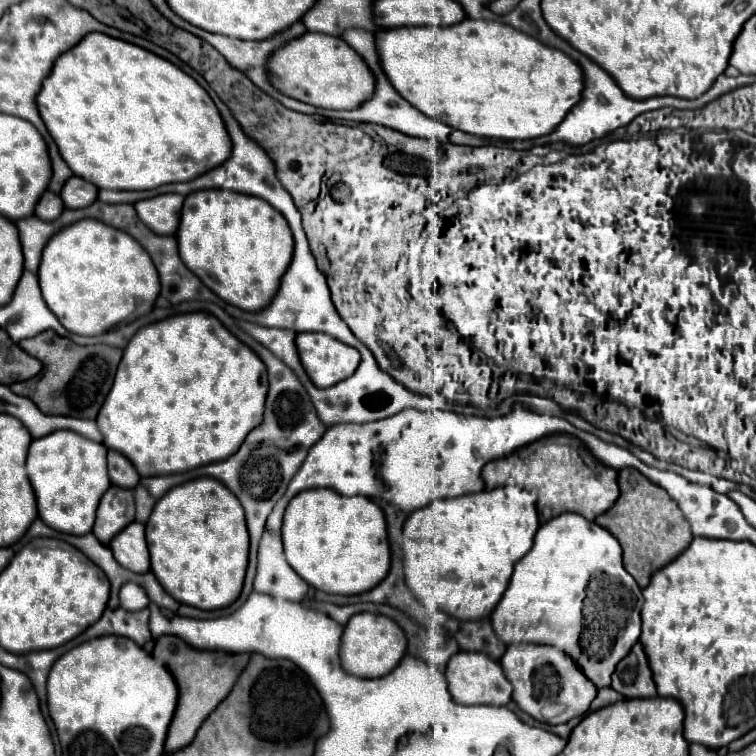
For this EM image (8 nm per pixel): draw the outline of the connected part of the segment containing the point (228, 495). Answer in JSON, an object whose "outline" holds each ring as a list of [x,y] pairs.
{"outline":[[[200,478],[168,490],[154,506],[146,522],[146,542],[150,550],[150,570],[162,588],[180,604],[200,610],[216,610],[230,606],[244,582],[248,566],[248,530],[244,510],[234,494],[214,478]]]}

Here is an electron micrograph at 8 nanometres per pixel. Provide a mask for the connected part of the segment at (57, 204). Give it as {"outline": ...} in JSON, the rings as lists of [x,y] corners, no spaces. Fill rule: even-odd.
{"outline":[[[48,190],[48,192],[42,194],[40,202],[36,204],[36,212],[34,214],[44,222],[52,222],[62,214],[62,210],[64,210],[64,202],[60,202],[60,196]]]}

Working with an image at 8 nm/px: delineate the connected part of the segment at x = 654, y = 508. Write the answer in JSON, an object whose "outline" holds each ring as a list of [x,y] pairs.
{"outline":[[[620,470],[618,486],[620,498],[608,512],[600,514],[596,522],[620,542],[624,554],[624,568],[632,574],[632,578],[636,578],[640,588],[646,588],[650,576],[666,566],[670,560],[674,560],[690,544],[690,526],[678,510],[678,504],[660,486],[646,480],[638,470]]]}

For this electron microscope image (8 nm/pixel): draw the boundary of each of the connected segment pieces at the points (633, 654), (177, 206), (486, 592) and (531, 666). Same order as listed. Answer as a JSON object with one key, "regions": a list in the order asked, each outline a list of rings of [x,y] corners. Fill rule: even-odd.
{"regions":[[[[636,642],[628,656],[620,660],[612,674],[612,688],[624,698],[654,698],[656,684],[648,666],[648,658],[642,644]]],[[[162,194],[156,198],[140,200],[134,204],[138,218],[152,228],[156,234],[174,236],[180,224],[180,210],[184,204],[184,196],[180,194]]],[[[514,486],[482,490],[452,500],[434,500],[430,506],[412,512],[404,522],[402,554],[406,586],[424,608],[434,604],[438,610],[462,622],[464,618],[488,618],[508,586],[514,562],[530,550],[536,530],[534,496]]],[[[512,644],[500,658],[504,676],[512,684],[512,700],[520,710],[546,724],[564,724],[582,716],[596,696],[596,686],[578,670],[578,666],[552,646]]]]}

